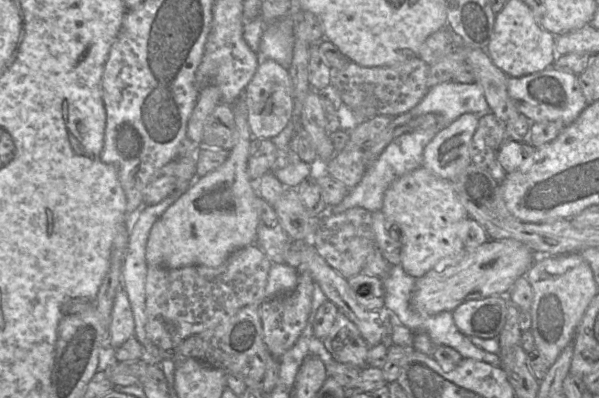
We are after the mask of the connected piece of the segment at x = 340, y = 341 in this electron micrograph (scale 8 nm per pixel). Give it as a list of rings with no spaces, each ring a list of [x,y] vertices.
[[[341,311],[329,334],[322,339],[327,351],[341,363],[359,368],[367,365],[367,354],[371,346],[366,342],[358,327]]]

